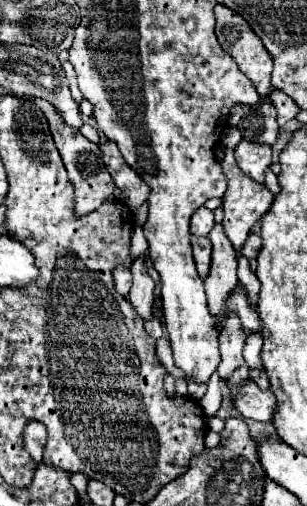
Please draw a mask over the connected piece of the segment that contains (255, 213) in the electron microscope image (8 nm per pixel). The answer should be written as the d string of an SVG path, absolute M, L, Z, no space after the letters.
M229 126L223 136L221 136L221 142L225 144L225 158L221 160L221 168L225 172L225 176L229 178L229 188L223 196L223 212L225 212L225 218L223 218L223 228L225 228L225 234L227 238L231 240L233 248L239 252L243 242L247 240L249 236L249 230L253 228L255 222L259 222L263 218L263 214L269 210L269 206L273 204L273 194L269 192L269 188L265 184L255 184L255 180L251 180L249 176L245 176L241 172L241 168L235 164L235 158L233 158L233 148L239 144L241 140L241 132L237 126Z

